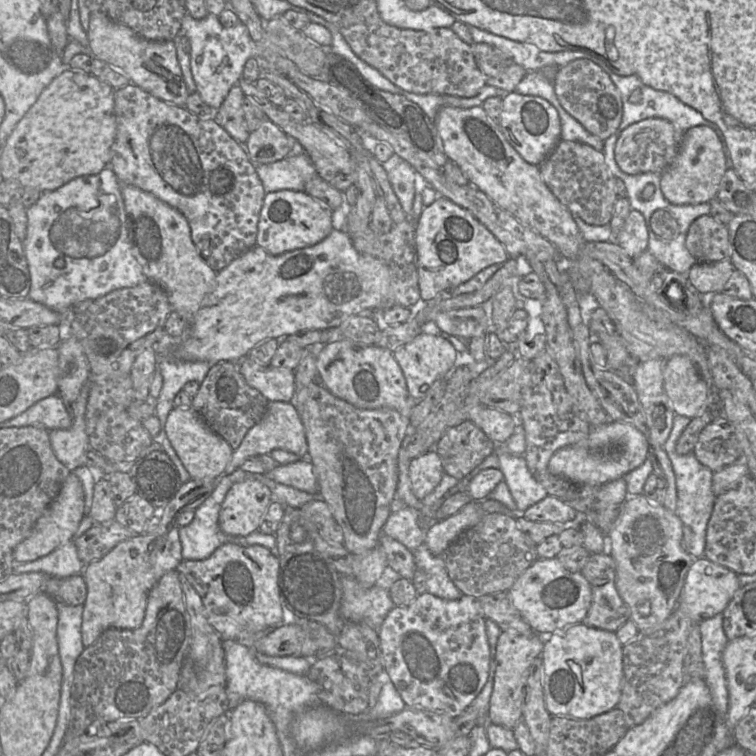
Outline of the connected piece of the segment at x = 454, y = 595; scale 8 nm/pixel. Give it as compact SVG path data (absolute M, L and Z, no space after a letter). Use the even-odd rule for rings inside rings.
M426 543L413 552L416 569L427 574L427 592L446 600L457 600L463 594L450 579L443 555L432 554Z

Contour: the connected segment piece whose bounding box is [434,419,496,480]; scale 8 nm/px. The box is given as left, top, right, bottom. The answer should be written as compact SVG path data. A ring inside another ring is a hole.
M465 420L448 428L439 439L434 449L439 454L444 472L460 480L468 475L477 465L495 450L496 443L492 441L475 423Z

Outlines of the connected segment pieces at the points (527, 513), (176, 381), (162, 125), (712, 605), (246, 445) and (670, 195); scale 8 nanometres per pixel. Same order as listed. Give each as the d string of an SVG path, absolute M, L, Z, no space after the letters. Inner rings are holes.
M550 495L530 506L522 514L530 521L539 522L567 522L577 517L576 510L561 499Z
M164 334L160 341L157 342L153 347L158 356L158 371L161 373L163 377L163 386L160 395L155 400L155 415L159 418L161 429L164 429L169 413L173 408L175 408L174 398L176 394L183 389L184 385L187 382L196 381L198 383L201 383L205 379L209 369L214 364L216 364L213 362L205 361L181 361L169 357L168 355L171 349L177 344L178 340L183 340L183 338L172 339L167 334Z
M127 84L119 89L114 89L114 104L116 114L116 138L112 146L112 157L109 166L113 169L119 182L123 185L133 185L150 192L171 207L179 210L189 223L191 238L198 253L205 263L216 272L221 271L239 255L256 246L259 215L266 192L257 175L255 165L248 158L244 146L233 139L225 129L218 125L214 121L213 116L195 115L184 106L181 107L169 104L134 84Z
M702 556L695 559L688 570L677 608L693 622L700 623L723 613L740 587L737 574Z
M269 402L263 418L247 432L240 446L233 451L232 458L225 469L225 474L233 473L249 458L270 454L275 449L292 452L300 458L305 458L308 455L304 425L297 409L291 402Z
M704 125L694 126L682 133L676 156L662 173L660 189L665 199L674 205L707 203L716 197L726 170L725 155L716 131Z

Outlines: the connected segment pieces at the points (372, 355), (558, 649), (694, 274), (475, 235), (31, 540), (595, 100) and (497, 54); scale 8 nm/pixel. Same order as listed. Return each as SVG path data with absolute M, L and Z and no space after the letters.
M348 339L323 344L316 366L323 386L334 396L362 409L391 408L409 418L416 400L410 395L393 351Z
M576 624L545 641L541 659L545 706L552 716L590 719L617 708L623 682L623 645L615 632Z
M729 259L696 263L688 271L687 277L702 296L711 296L721 291L734 269Z
M445 197L423 208L415 241L418 285L424 301L460 285L490 265L505 263L509 257L501 242L470 211Z
M70 473L62 487L44 514L37 520L31 533L14 549L15 563L26 563L44 557L73 540L74 534L84 517L84 491L79 478Z
M577 59L559 68L552 82L556 97L563 107L590 134L606 140L620 126L623 104L609 74L591 59Z
M472 43L475 62L487 85L505 92L514 92L519 82L528 73L499 49L485 44Z

